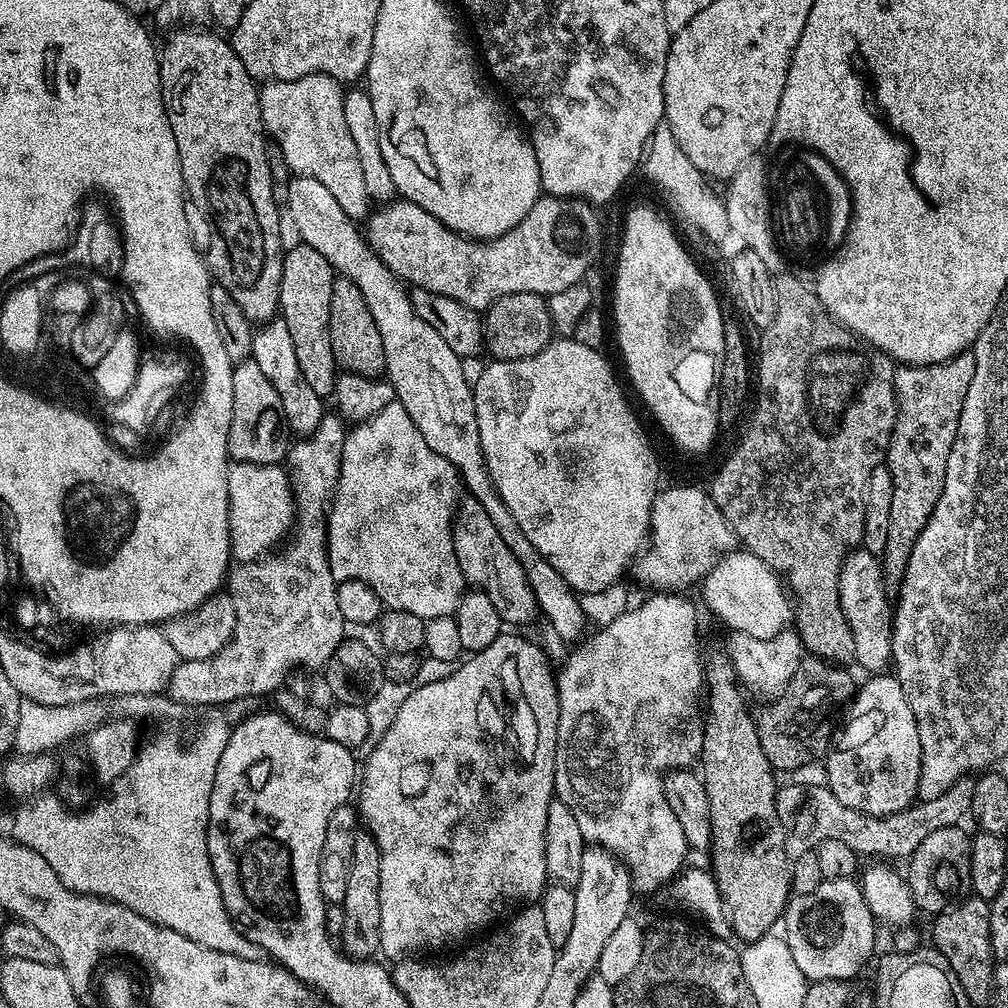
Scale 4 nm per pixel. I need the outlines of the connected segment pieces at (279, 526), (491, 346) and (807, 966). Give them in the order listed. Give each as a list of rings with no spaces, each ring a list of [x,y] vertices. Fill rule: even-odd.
[[[236,462],[229,467],[228,521],[233,561],[249,564],[269,555],[293,531],[295,515],[292,481],[280,464]]]
[[[533,292],[506,294],[493,300],[482,316],[484,347],[492,360],[521,360],[538,354],[554,340],[547,299]],[[490,354],[490,355],[489,355]]]
[[[855,879],[823,880],[818,890],[810,890],[810,894],[793,895],[784,909],[782,917],[782,935],[790,946],[790,954],[794,954],[794,962],[798,970],[809,982],[818,980],[851,981],[864,968],[864,963],[872,956],[876,948],[876,927],[878,921],[873,916],[866,898],[863,897],[861,885]]]

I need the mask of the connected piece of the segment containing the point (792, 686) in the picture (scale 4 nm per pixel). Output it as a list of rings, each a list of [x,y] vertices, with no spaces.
[[[805,655],[789,684],[771,701],[773,704],[755,713],[758,738],[773,769],[791,774],[798,766],[814,764],[827,757],[838,727],[837,721],[832,721],[832,715],[844,703],[845,707],[858,691],[858,680],[848,671],[847,667],[831,664],[829,660]]]

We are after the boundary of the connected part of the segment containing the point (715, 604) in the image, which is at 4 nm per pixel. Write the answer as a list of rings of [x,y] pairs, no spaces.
[[[733,550],[721,556],[715,569],[704,576],[703,588],[709,610],[728,630],[741,631],[753,638],[770,639],[793,623],[794,608],[781,577],[765,560],[747,550]]]

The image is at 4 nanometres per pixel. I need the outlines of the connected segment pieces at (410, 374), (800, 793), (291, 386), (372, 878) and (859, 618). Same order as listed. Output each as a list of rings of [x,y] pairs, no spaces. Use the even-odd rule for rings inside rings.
[[[293,175],[291,179],[286,208],[295,219],[300,239],[306,246],[314,246],[314,250],[330,262],[333,272],[354,282],[358,290],[362,290],[362,298],[366,298],[366,306],[374,317],[374,326],[378,326],[378,334],[382,334],[384,372],[386,379],[394,386],[396,399],[406,406],[406,414],[410,414],[414,426],[418,426],[418,434],[426,438],[426,446],[430,446],[434,454],[442,454],[448,464],[456,467],[463,491],[480,504],[482,510],[486,510],[490,522],[494,522],[498,534],[502,534],[502,542],[510,546],[510,554],[522,562],[530,590],[534,590],[539,615],[548,619],[558,639],[579,641],[586,629],[580,596],[572,591],[562,574],[558,574],[558,570],[554,570],[554,566],[550,566],[550,562],[534,550],[534,542],[522,534],[522,526],[514,522],[514,514],[506,510],[506,502],[502,502],[490,478],[490,470],[482,454],[482,442],[478,438],[473,387],[467,384],[462,374],[461,356],[450,350],[442,334],[438,334],[430,322],[418,316],[404,281],[386,267],[378,254],[374,254],[365,233],[356,229],[359,228],[357,221],[350,219],[346,210],[338,206],[334,194],[330,194],[330,190],[326,190],[326,186],[322,186],[322,182],[313,176]]]
[[[965,778],[957,784],[950,786],[938,798],[920,800],[913,803],[906,812],[895,812],[889,816],[871,816],[865,812],[854,810],[850,806],[842,806],[838,798],[833,794],[832,789],[827,786],[802,786],[795,782],[788,782],[788,785],[781,787],[776,793],[776,809],[780,825],[784,828],[784,834],[788,837],[788,850],[793,857],[800,856],[804,851],[816,849],[819,844],[826,842],[830,838],[838,838],[838,842],[846,842],[850,850],[854,850],[857,857],[872,856],[876,858],[888,858],[884,856],[901,856],[907,858],[914,850],[918,850],[919,844],[930,834],[935,834],[937,830],[955,828],[961,823],[963,816],[967,817],[972,810],[974,802],[975,779]]]
[[[273,318],[261,323],[252,334],[252,354],[250,359],[258,362],[262,374],[278,390],[278,398],[282,398],[284,420],[289,429],[297,437],[303,438],[318,430],[318,422],[326,415],[325,397],[314,394],[314,390],[302,378],[302,369],[298,366],[298,358],[294,355],[294,342],[290,338],[290,330],[282,318]]]
[[[357,831],[354,840],[354,853],[351,859],[349,884],[346,885],[346,898],[343,907],[345,926],[342,935],[342,948],[357,962],[363,962],[377,955],[380,946],[380,923],[382,922],[381,852],[371,832]]]
[[[857,546],[848,553],[838,578],[838,594],[842,602],[842,614],[846,614],[846,622],[850,626],[850,634],[854,634],[855,663],[861,664],[868,674],[880,674],[889,667],[892,658],[892,625],[894,623],[894,608],[888,604],[889,589],[884,583],[884,570],[881,557],[870,554],[862,546]]]

